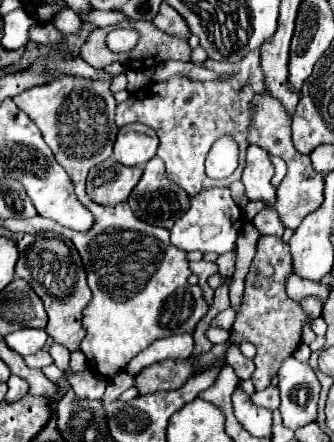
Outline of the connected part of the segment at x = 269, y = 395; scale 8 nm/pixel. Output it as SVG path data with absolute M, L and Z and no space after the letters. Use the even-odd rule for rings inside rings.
M268 386L266 390L262 392L254 392L252 394L252 400L262 406L262 408L268 408L268 410L276 410L280 406L280 396L278 396L278 386Z

